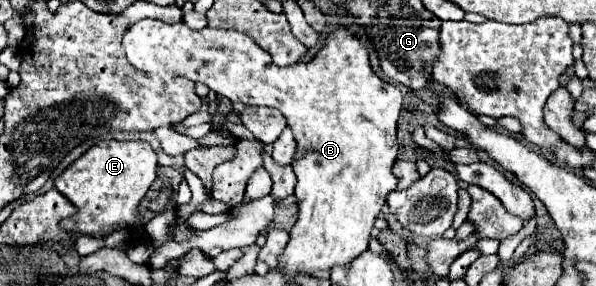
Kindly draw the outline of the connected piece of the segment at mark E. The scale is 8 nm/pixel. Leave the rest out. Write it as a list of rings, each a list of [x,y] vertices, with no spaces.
[[[101,141],[99,145],[93,145],[89,151],[85,151],[77,161],[73,161],[57,179],[55,187],[61,191],[75,207],[77,213],[65,221],[61,221],[61,229],[69,233],[83,233],[83,235],[109,235],[119,229],[127,229],[129,226],[138,225],[142,218],[137,211],[141,199],[145,197],[147,189],[157,177],[157,155],[145,141]]]

